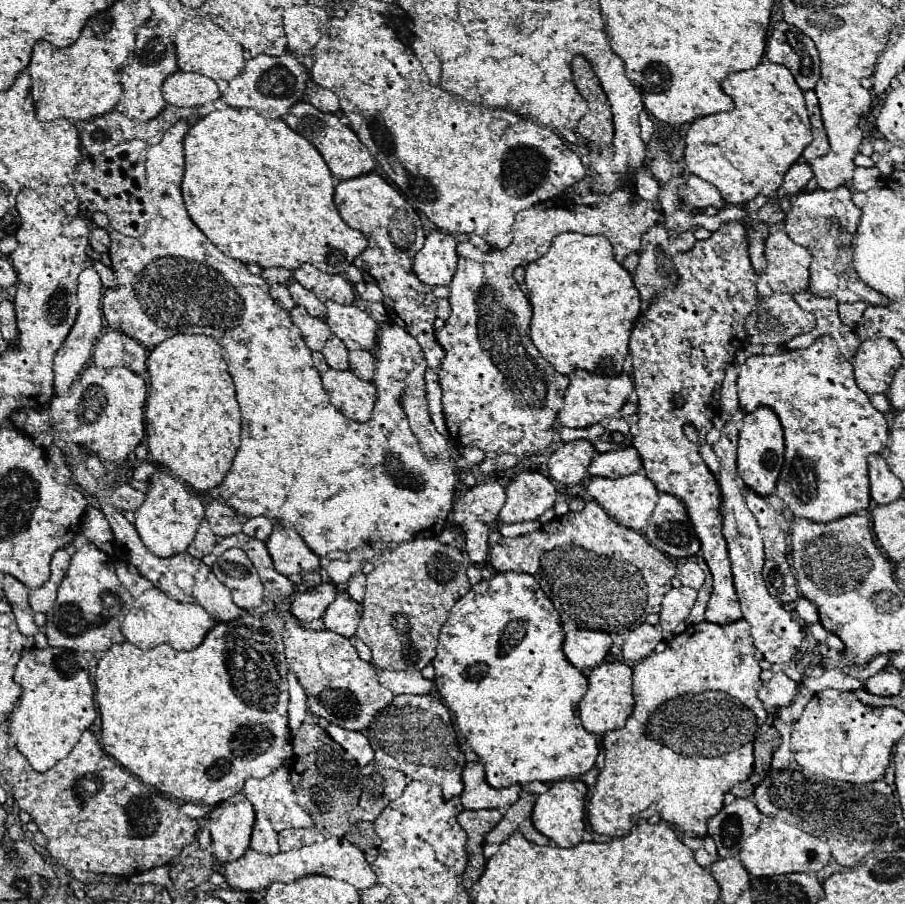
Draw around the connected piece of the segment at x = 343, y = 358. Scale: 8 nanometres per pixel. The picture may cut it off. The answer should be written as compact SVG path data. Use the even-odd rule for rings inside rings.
M337 336L327 338L327 342L321 346L321 354L325 356L329 368L339 368L339 370L347 368L347 354L349 354L349 350L345 348L345 344Z

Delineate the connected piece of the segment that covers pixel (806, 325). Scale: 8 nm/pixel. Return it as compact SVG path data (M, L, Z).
M773 294L759 300L759 306L743 322L751 344L785 344L799 332L813 332L815 316L801 310L791 294Z

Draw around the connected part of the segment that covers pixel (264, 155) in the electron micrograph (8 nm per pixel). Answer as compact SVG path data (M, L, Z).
M223 106L219 110L213 110L205 118L199 118L191 130L185 136L185 156L187 156L187 168L185 168L185 180L181 184L183 200L187 204L187 210L193 218L193 222L205 232L205 236L227 256L233 256L243 262L255 262L261 268L271 268L271 266L283 266L287 270L295 270L299 264L309 262L315 268L329 272L329 274L339 274L343 276L347 266L353 262L353 258L367 246L367 236L361 230L355 230L343 222L343 218L337 212L333 194L335 194L335 178L331 174L331 168L319 154L319 150L301 134L291 130L283 118L263 118L257 110L251 108L237 108L237 106Z

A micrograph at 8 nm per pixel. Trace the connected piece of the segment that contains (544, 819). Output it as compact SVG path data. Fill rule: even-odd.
M559 780L549 786L543 794L537 796L535 806L531 810L531 822L537 832L553 840L557 846L573 846L579 842L583 832L583 810L587 804L585 786L579 780Z

